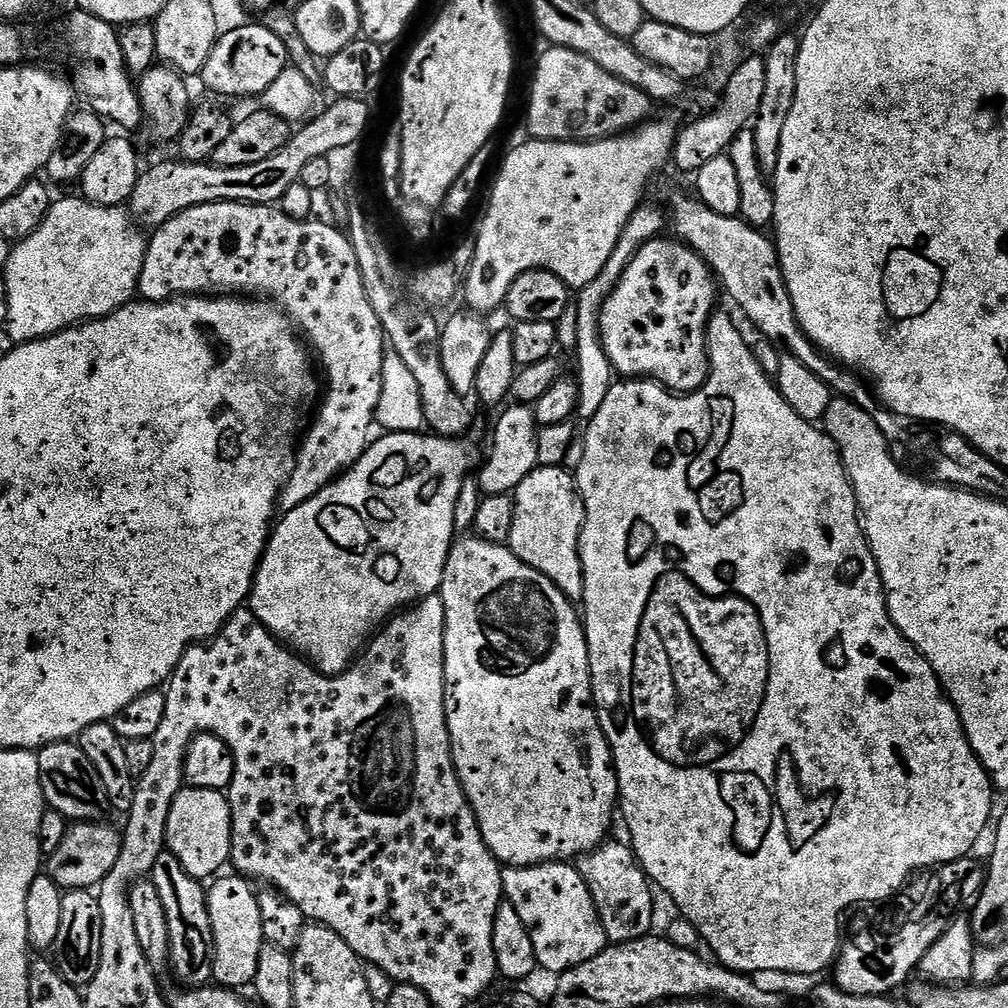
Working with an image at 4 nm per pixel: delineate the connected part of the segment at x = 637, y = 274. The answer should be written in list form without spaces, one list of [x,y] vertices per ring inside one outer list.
[[[657,238],[641,245],[629,262],[616,289],[604,304],[600,316],[604,352],[624,378],[651,378],[677,393],[697,392],[710,375],[710,321],[716,304],[718,280],[707,261],[693,248],[675,239]]]

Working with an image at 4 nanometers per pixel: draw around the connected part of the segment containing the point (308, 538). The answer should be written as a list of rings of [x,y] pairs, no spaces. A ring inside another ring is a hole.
[[[423,431],[389,432],[381,435],[381,440],[380,437],[373,439],[368,445],[366,454],[362,454],[362,458],[354,467],[327,484],[317,496],[302,502],[302,506],[298,506],[293,512],[283,513],[270,538],[264,558],[260,562],[260,569],[256,572],[256,582],[250,597],[252,615],[257,620],[261,620],[277,640],[297,653],[303,654],[312,667],[323,672],[325,676],[343,674],[347,668],[352,667],[354,661],[361,655],[362,649],[369,643],[370,637],[385,621],[401,610],[415,605],[417,601],[437,595],[440,591],[440,584],[444,581],[444,571],[448,565],[448,556],[452,552],[454,537],[458,532],[455,526],[455,506],[466,487],[464,479],[472,468],[472,456],[468,453],[467,446],[460,444],[464,442],[459,439],[445,439],[435,434],[424,435]]]

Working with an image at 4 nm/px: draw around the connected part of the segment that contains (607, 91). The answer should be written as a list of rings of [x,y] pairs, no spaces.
[[[545,47],[536,64],[536,77],[532,80],[532,97],[528,100],[526,123],[533,140],[570,140],[573,142],[595,142],[607,136],[619,136],[635,130],[653,115],[654,102],[641,88],[627,84],[610,74],[590,58],[569,48]]]

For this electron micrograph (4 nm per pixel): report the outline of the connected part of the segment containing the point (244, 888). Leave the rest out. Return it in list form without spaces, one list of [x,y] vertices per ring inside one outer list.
[[[231,875],[225,880],[217,879],[217,884],[207,889],[216,939],[216,964],[212,974],[217,985],[240,990],[243,984],[251,985],[256,979],[266,947],[266,929],[257,889],[252,889],[253,885],[243,875]]]

